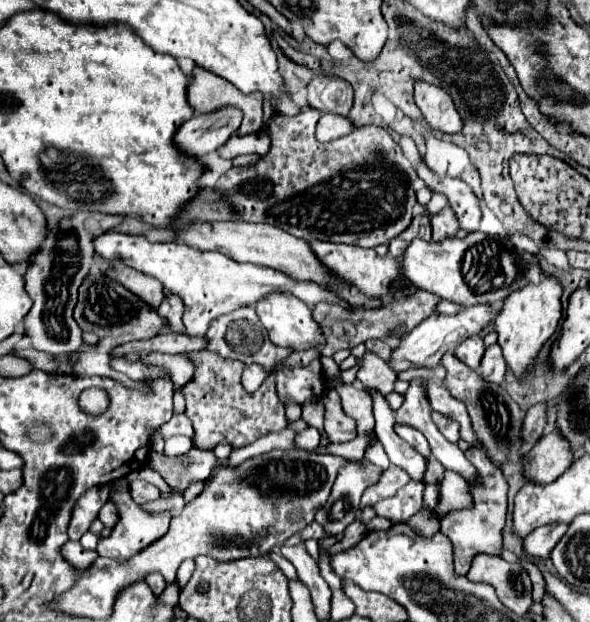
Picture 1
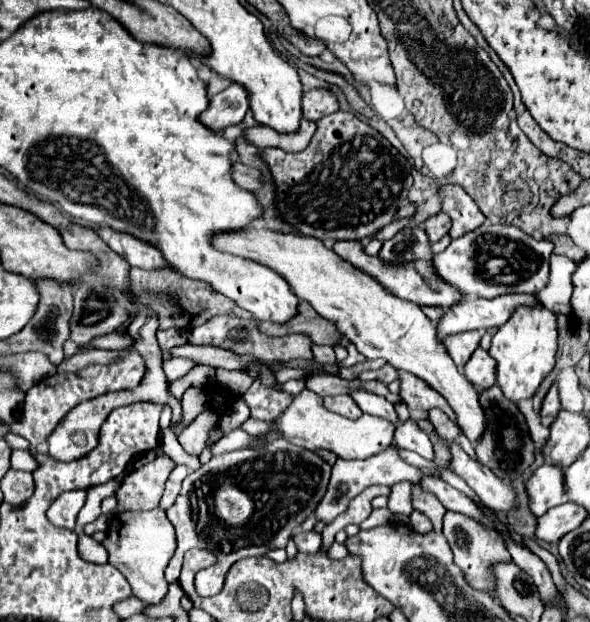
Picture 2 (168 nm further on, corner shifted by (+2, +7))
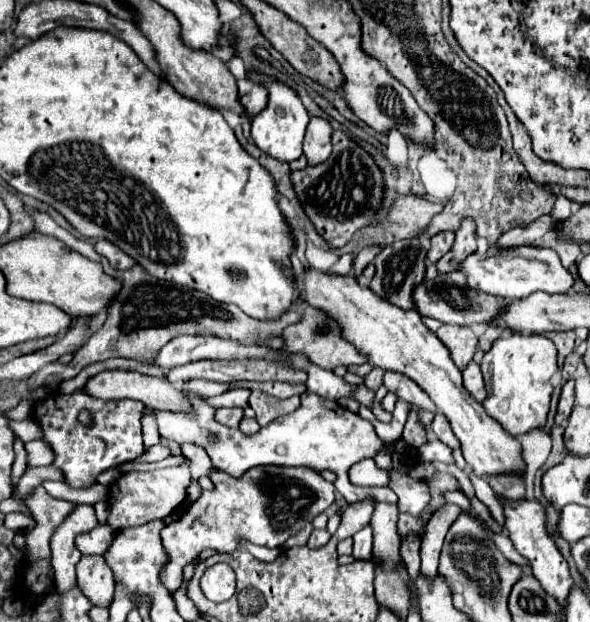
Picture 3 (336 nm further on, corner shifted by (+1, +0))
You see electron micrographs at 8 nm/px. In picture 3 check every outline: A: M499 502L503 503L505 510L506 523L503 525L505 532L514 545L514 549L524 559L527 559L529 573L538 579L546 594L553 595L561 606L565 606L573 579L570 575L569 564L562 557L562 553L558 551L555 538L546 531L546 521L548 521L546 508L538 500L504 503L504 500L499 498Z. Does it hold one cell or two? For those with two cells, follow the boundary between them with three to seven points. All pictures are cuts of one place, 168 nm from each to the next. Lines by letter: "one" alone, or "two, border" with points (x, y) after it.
A: one

